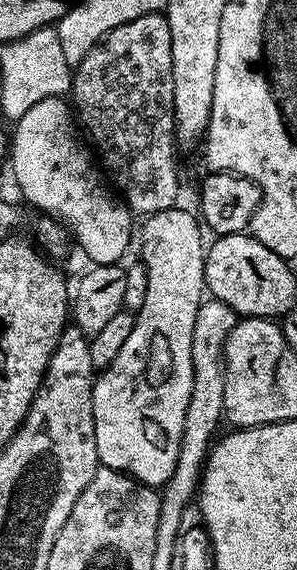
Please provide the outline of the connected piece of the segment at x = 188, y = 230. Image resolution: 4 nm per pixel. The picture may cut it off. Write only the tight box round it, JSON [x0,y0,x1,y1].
[94,205,206,487]

